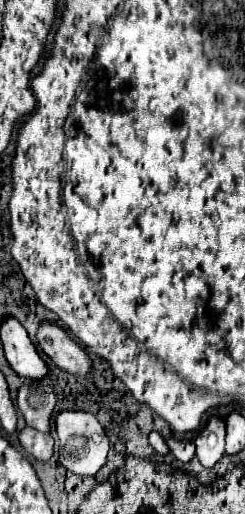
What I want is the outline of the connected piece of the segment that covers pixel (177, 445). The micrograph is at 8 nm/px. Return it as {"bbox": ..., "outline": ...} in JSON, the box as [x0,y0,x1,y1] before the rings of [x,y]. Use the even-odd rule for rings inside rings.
{"bbox":[168,438,194,462],"outline":[[[170,438],[168,440],[170,452],[180,460],[180,462],[190,462],[190,458],[194,456],[194,442],[184,440],[184,438]]]}

